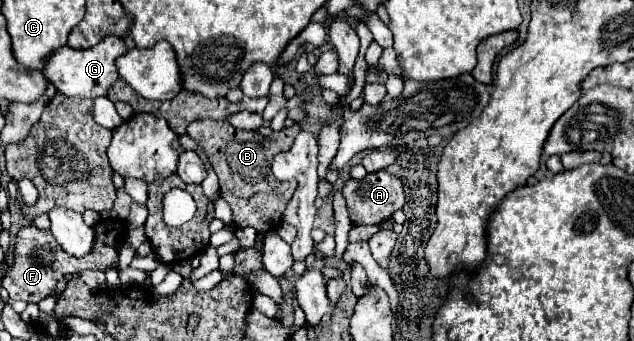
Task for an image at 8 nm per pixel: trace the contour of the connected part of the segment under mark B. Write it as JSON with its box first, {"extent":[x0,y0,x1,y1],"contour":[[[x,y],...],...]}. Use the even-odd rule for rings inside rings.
{"extent":[187,119,299,233],"contour":[[[201,119],[187,127],[187,135],[201,145],[213,171],[217,173],[221,197],[229,203],[233,211],[233,223],[239,229],[253,227],[259,233],[269,233],[281,225],[283,211],[289,199],[293,197],[297,183],[295,181],[281,183],[273,179],[271,161],[277,153],[291,149],[291,143],[295,141],[297,133],[299,133],[297,123],[293,127],[275,131],[269,137],[263,137],[257,131],[239,131],[233,129],[229,123],[215,119]]]}

